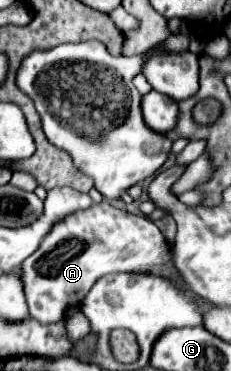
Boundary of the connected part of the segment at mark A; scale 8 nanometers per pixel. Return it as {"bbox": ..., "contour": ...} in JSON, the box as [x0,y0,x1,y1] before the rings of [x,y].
{"bbox":[20,201,170,323],"contour":[[[106,201],[76,211],[54,223],[52,233],[20,267],[30,315],[40,323],[64,321],[68,309],[80,307],[100,277],[124,271],[164,273],[166,259],[170,253],[164,235],[148,217],[126,213]]]}

